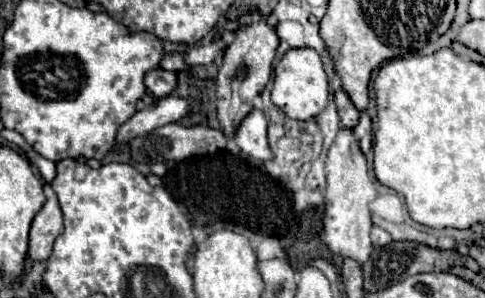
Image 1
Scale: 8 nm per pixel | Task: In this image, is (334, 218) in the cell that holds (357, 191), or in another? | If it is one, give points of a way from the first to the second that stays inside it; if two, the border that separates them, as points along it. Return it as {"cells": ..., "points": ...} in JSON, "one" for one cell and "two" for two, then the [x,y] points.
{"cells":"one","points":[[350,215]]}

